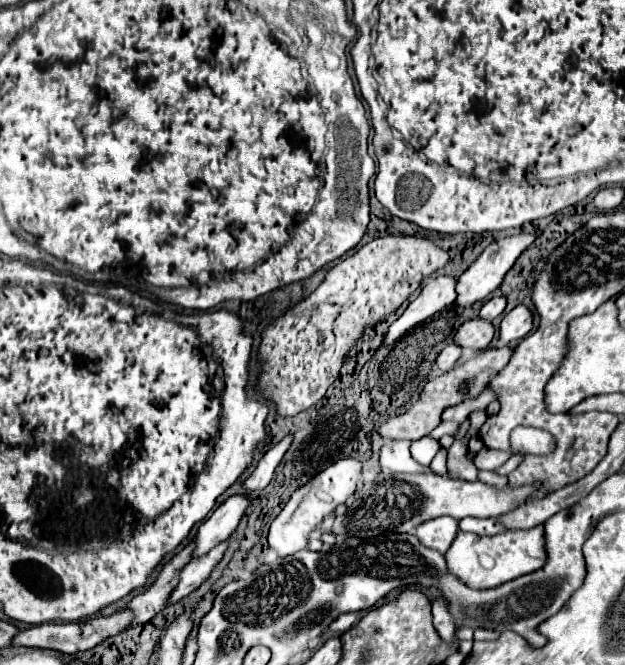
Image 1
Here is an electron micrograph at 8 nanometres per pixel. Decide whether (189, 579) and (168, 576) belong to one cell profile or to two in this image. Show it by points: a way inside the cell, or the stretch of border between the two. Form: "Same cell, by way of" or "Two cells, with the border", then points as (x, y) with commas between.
Two cells, with the border (167, 606), (167, 599), (178, 583), (179, 573), (181, 573), (188, 562), (191, 562), (191, 559)

